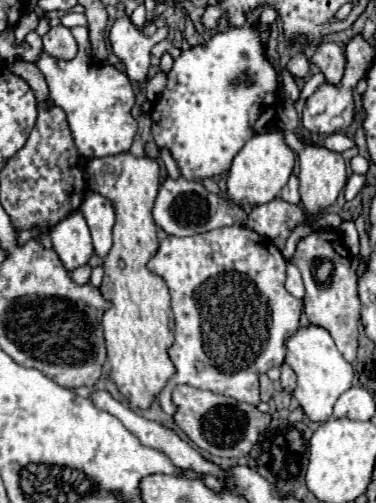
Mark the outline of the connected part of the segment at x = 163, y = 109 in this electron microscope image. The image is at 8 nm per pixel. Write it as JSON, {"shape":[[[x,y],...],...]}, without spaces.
{"shape":[[[256,26],[214,34],[204,46],[182,50],[168,72],[168,84],[152,106],[152,134],[158,148],[168,148],[188,180],[228,172],[232,158],[254,134],[274,120],[278,98],[276,70],[266,58]]]}

